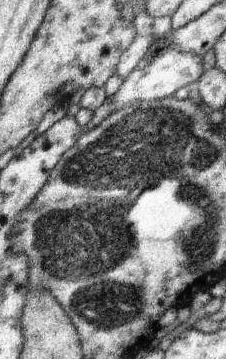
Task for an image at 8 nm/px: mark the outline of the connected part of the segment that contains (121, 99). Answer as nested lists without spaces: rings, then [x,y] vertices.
[[[153,37],[152,44],[135,67],[123,81],[121,88],[111,97],[115,110],[135,101],[154,101],[170,97],[183,86],[192,86],[203,74],[203,55],[180,51],[167,37]]]

